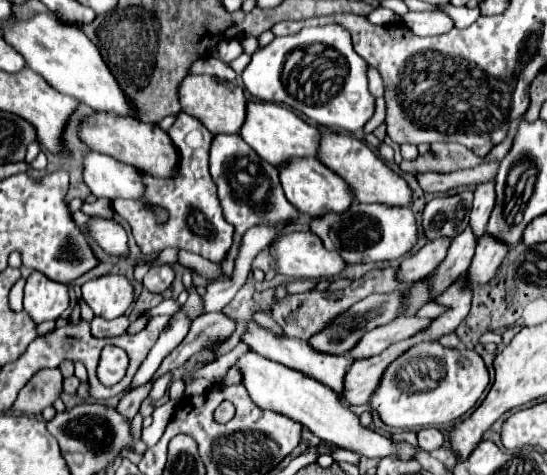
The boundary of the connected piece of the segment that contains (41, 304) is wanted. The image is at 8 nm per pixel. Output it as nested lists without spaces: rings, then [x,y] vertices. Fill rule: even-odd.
[[[31,272],[25,284],[25,312],[35,320],[57,320],[69,306],[67,286],[49,280],[41,272]]]

